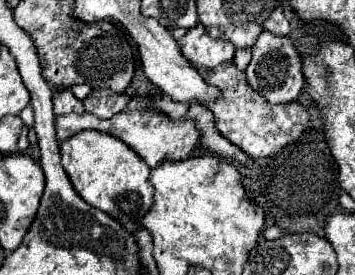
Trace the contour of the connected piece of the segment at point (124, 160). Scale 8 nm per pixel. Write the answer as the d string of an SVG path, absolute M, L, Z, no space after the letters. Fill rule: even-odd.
M82 130L72 138L60 142L62 166L74 186L74 190L94 208L106 212L120 222L142 220L142 216L150 210L154 202L154 190L148 182L150 166L144 164L142 158L118 138L98 132L98 130Z

